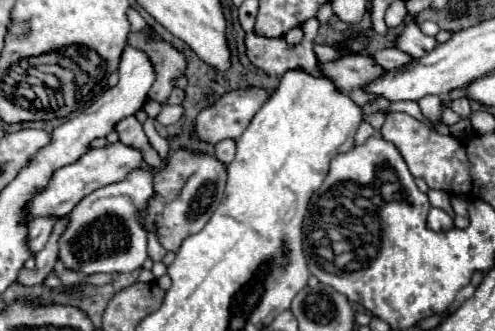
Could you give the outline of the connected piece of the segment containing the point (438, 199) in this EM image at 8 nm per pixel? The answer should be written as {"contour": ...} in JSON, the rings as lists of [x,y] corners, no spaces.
{"contour":[[[430,189],[430,191],[428,191],[428,199],[430,199],[430,205],[432,205],[432,207],[440,207],[440,209],[448,211],[450,215],[454,215],[454,213],[450,211],[450,195],[448,195],[446,191]]]}

